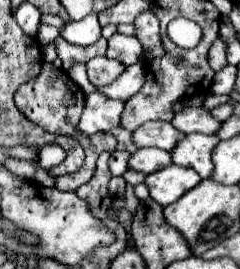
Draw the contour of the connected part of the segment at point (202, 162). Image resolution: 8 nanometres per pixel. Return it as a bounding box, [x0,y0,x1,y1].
[172,135,220,179]

